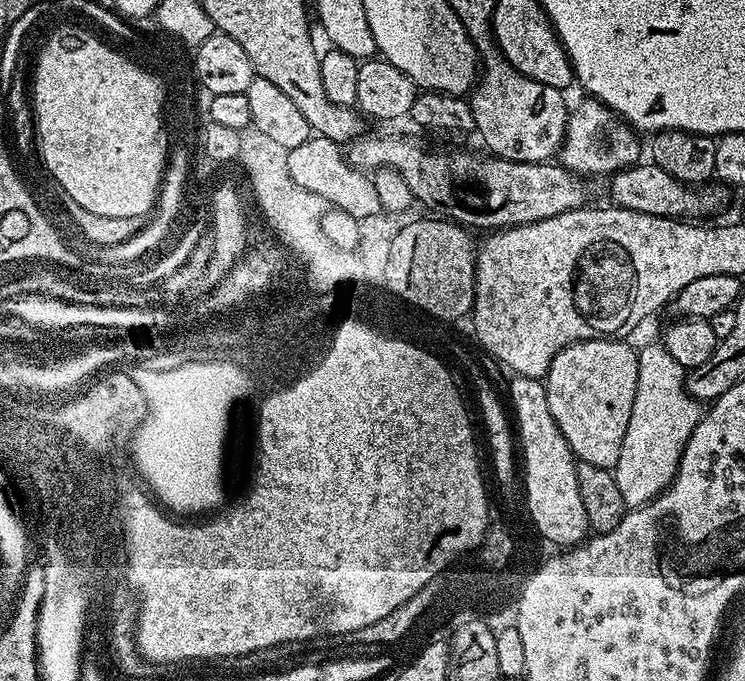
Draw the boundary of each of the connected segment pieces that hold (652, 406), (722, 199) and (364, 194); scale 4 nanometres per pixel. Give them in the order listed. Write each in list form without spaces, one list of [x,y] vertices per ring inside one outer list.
[[[663,343],[648,344],[644,349],[641,347],[638,355],[640,365],[638,390],[634,394],[634,410],[630,410],[630,426],[626,426],[626,438],[622,438],[622,454],[618,454],[618,462],[614,469],[618,490],[622,490],[622,498],[629,509],[641,508],[670,487],[676,477],[684,447],[687,446],[690,436],[694,434],[702,415],[701,401],[694,399],[688,393],[686,369],[678,362],[674,362],[674,358],[670,358]]]
[[[637,162],[631,168],[615,172],[607,184],[608,192],[612,195],[611,203],[615,207],[638,210],[642,214],[673,218],[708,218],[704,216],[712,216],[728,204],[729,189],[723,183],[709,182],[699,186],[684,184],[651,162]]]
[[[312,134],[306,142],[302,142],[302,146],[288,149],[286,166],[294,182],[304,190],[312,191],[319,196],[325,205],[345,211],[349,216],[357,218],[379,213],[381,206],[371,179],[361,169],[349,163],[345,153],[343,156],[340,152],[343,152],[341,145],[325,136]]]

